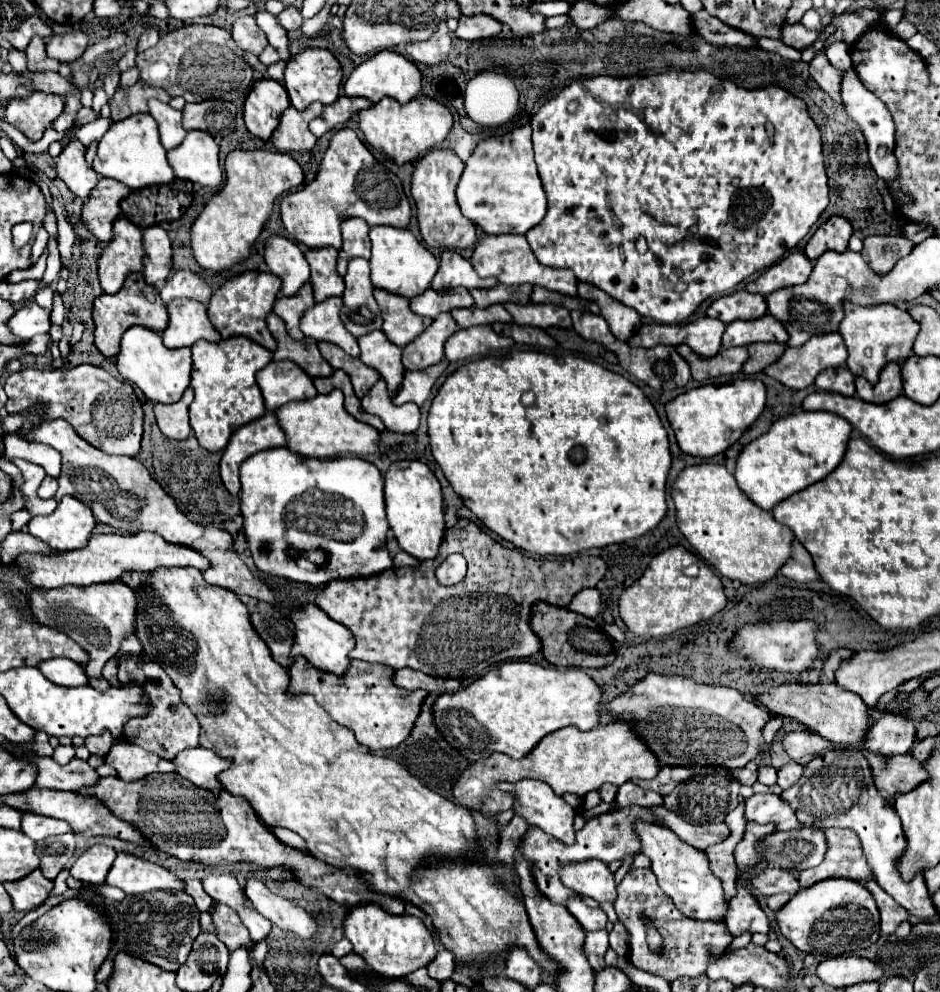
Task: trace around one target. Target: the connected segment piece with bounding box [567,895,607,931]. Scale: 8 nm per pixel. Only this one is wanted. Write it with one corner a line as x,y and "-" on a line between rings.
579,895
569,901
567,909
569,909
569,913
581,923
581,927
583,927
585,931
599,931
599,929
603,929
603,927
607,925
607,915
603,913
603,909
601,909
601,907
595,907
595,909
587,907
587,905
579,899

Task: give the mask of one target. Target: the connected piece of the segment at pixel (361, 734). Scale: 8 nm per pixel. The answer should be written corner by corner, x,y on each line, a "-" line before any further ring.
295,657
295,663
289,667
289,695
313,695
315,701
331,715
333,721
351,729
357,741
373,751
377,749
391,749
397,747
409,733
419,715
421,701
425,699
427,691
407,691
399,689
391,683
393,669
379,663
365,663
365,661
351,661
345,679
337,679
331,673
317,671
311,663
303,657

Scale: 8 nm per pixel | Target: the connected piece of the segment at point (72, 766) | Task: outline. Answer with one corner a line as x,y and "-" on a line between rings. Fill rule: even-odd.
1,743
1,745
7,751
11,751
11,755
15,755
19,759
23,757
27,763
37,767
35,787
59,789
59,791
79,791
83,787
95,785
95,781
99,779
95,769
89,767
87,761
81,761
77,757
73,757
67,765
59,765
51,757
41,757
31,751
21,751
19,747
15,747
11,743

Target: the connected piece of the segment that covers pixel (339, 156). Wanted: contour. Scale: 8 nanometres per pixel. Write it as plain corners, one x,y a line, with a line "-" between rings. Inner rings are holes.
341,129
341,131
337,131
337,133
331,137
329,149
327,149
327,153
325,153
325,157
323,157
323,161
321,161
321,167
319,167
319,173
317,173
315,181
311,181
309,185
305,185
301,191
291,191
291,193
283,195
283,199
281,199
281,221
283,221
285,229
291,233
291,237
297,239
299,243
305,243
309,249
319,249
319,247
335,247
335,249
341,249
341,227
339,227
339,225
341,225
341,221
345,221
345,219
349,219
349,217
357,217
357,215
361,215
361,219
365,219
371,227
373,227
373,225
407,227
409,221
411,221
411,203
409,203
409,199
407,199
405,193
403,193
403,185
401,185
401,181
399,181
393,173
385,171
385,169
379,165
379,161
371,155
371,151
361,143
361,139
357,137
357,133
355,133
353,129

